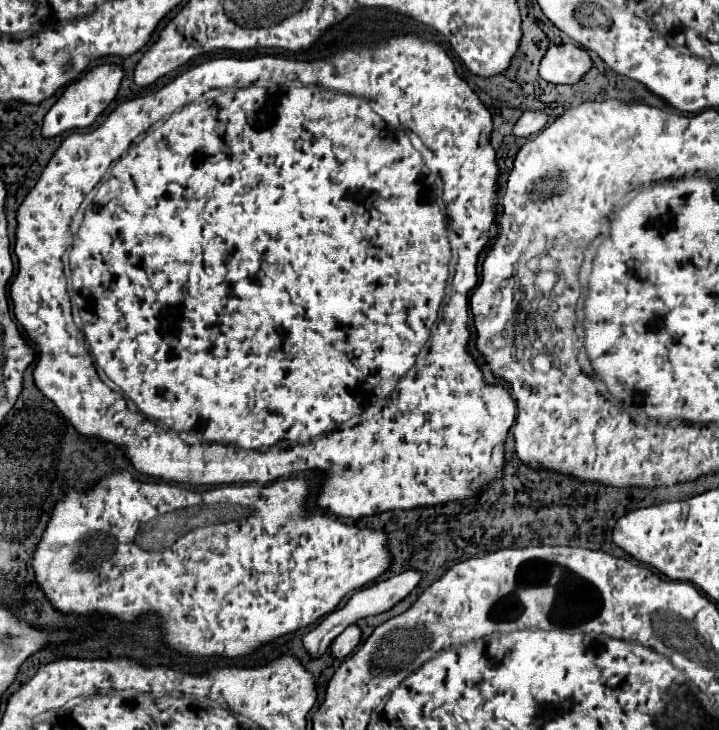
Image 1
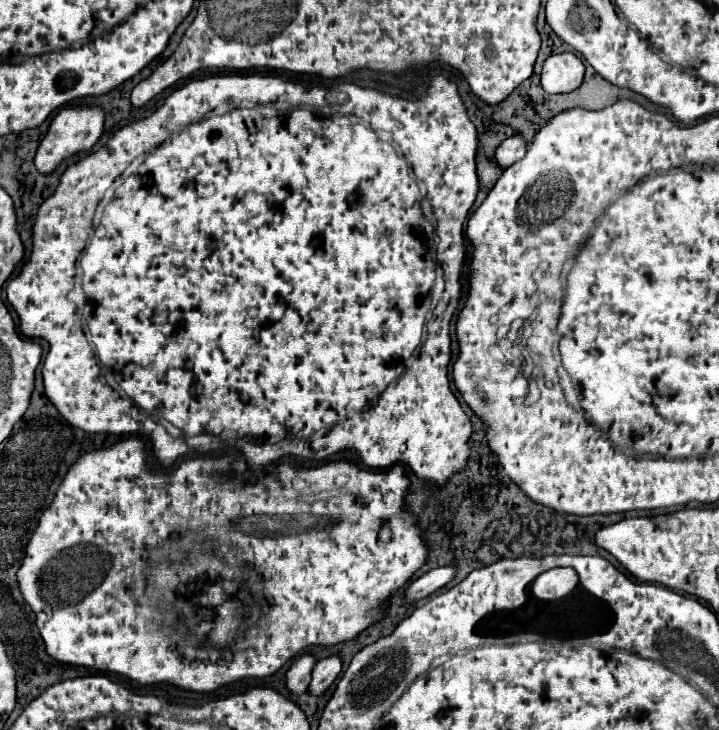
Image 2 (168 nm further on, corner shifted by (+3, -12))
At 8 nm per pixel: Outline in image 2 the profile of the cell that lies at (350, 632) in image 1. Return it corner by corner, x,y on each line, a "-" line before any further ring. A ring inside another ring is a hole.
329,656
329,658
319,660
313,670
313,680
309,684
309,692
315,696
323,694
335,682
341,668
343,668
343,664
341,664
339,656

